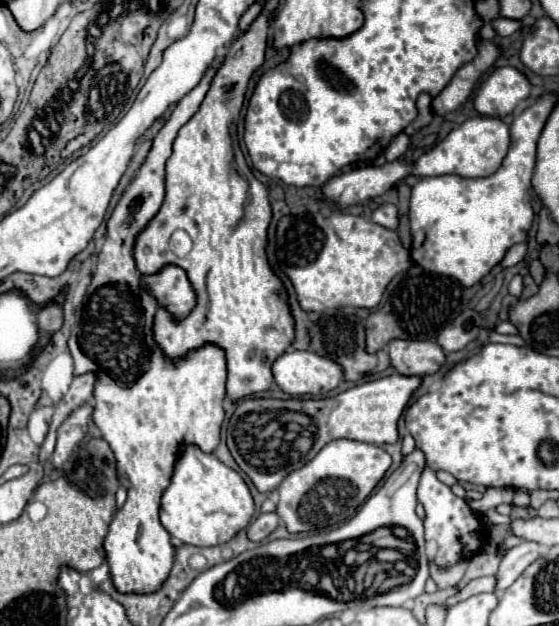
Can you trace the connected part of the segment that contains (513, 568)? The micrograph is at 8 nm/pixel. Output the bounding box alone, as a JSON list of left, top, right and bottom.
[496,542,538,594]

